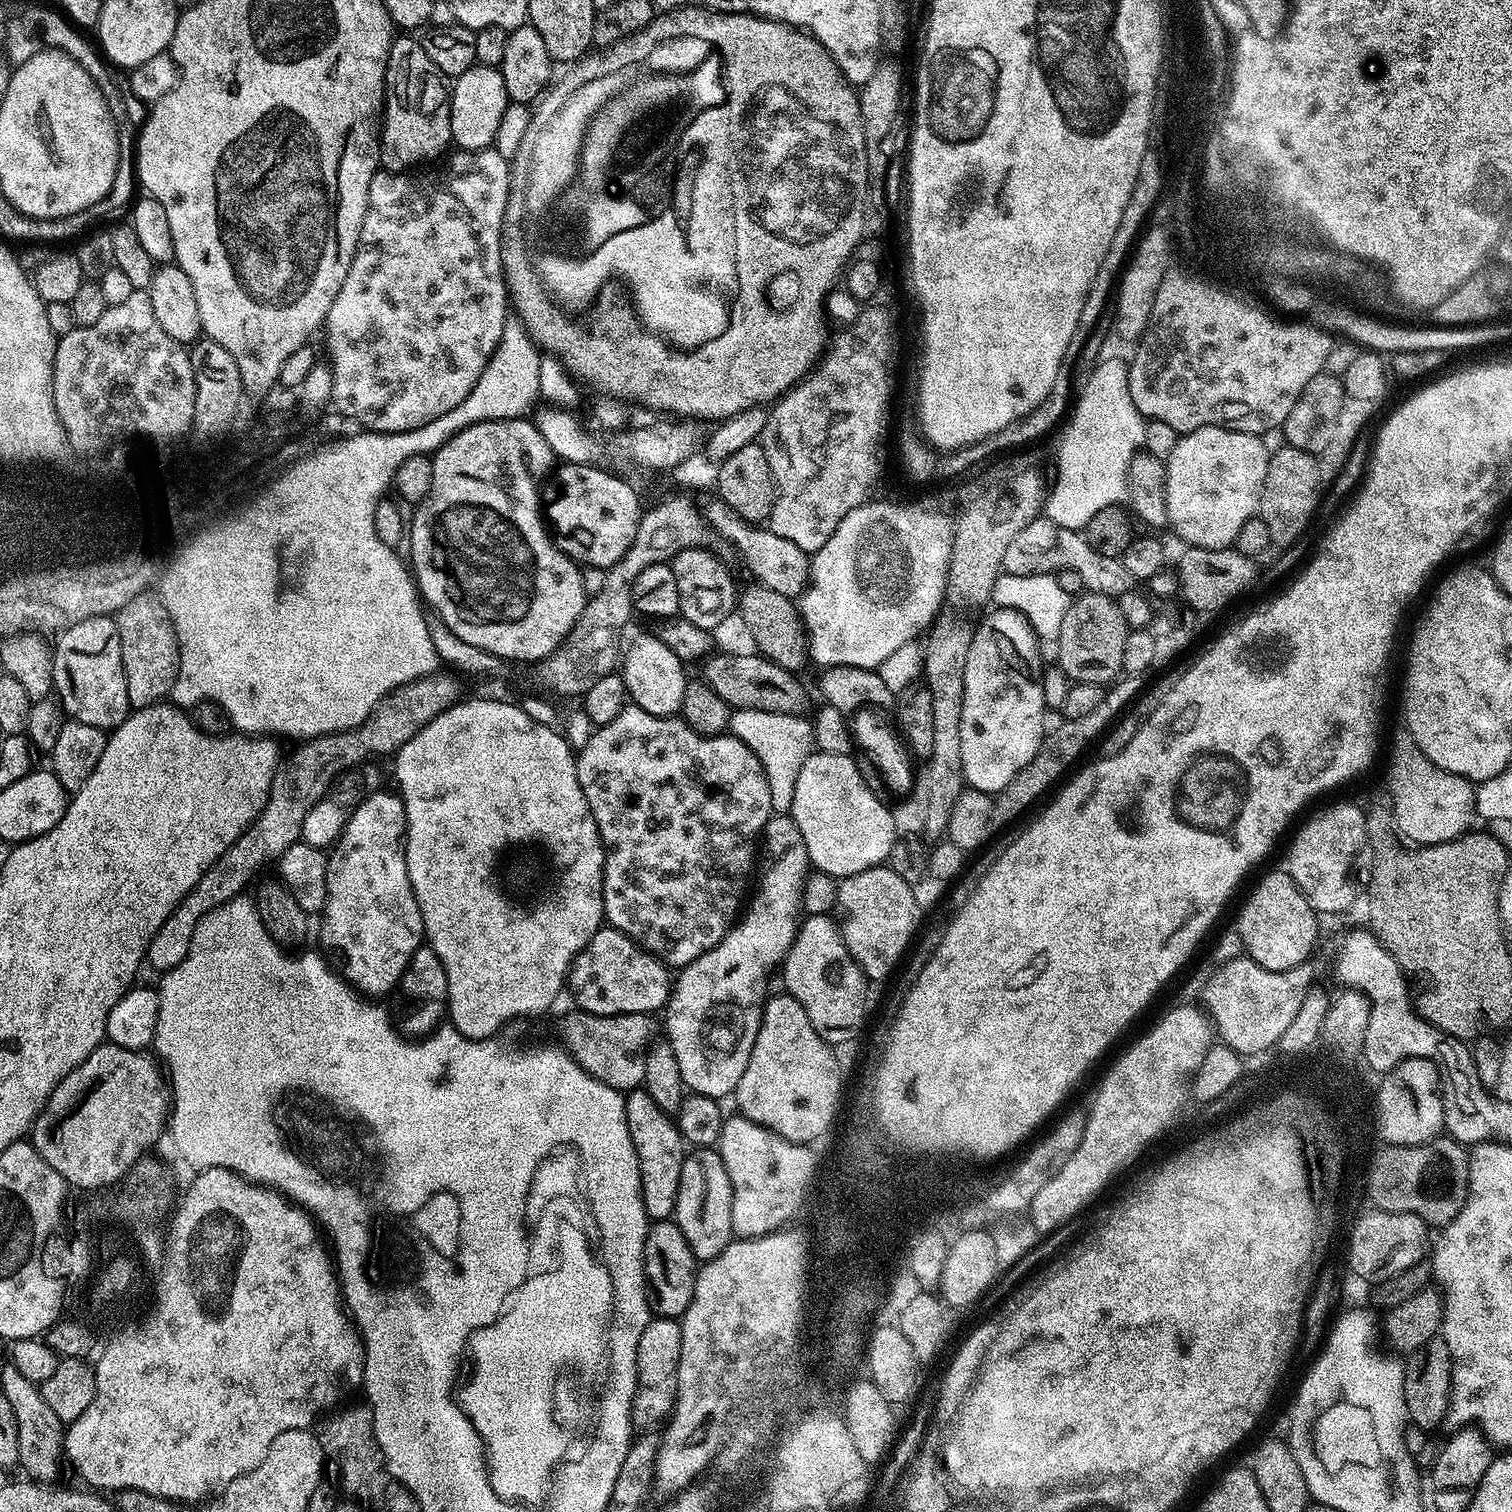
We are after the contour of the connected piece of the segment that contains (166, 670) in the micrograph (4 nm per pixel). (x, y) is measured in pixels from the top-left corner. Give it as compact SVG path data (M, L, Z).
M159 595L131 598L115 612L114 619L118 626L118 642L122 642L122 670L126 674L129 705L133 709L145 708L171 697L180 669L180 639Z

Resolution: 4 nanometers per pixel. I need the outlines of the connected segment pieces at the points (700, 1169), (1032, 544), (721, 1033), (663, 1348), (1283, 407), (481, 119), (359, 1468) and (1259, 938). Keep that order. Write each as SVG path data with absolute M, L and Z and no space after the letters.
M693 1147L687 1153L682 1162L682 1178L678 1182L678 1194L676 1195L676 1211L674 1223L682 1230L690 1250L696 1255L697 1261L712 1260L726 1246L732 1243L734 1233L732 1231L732 1187L730 1186L730 1174L726 1174L726 1166L722 1162L719 1151L715 1147Z
M1037 518L1024 527L1006 546L1006 558L1003 571L1010 574L1056 574L1069 568L1082 578L1084 588L1094 594L1102 594L1119 598L1122 594L1133 591L1138 581L1123 566L1121 557L1098 554L1090 545L1088 539L1079 531L1067 529L1047 518Z
M773 814L766 822L762 833L762 851L758 856L758 872L760 868L760 881L756 884L756 893L747 901L746 907L743 909L742 915L739 917L738 923L729 928L726 935L722 938L720 944L716 944L710 950L706 950L706 954L702 954L694 962L690 962L684 968L679 969L677 978L670 988L668 1003L662 1009L662 1017L664 1016L664 1032L670 1047L674 1050L674 1058L678 1058L678 1070L682 1070L682 1078L684 1079L685 1089L689 1093L697 1096L710 1096L713 1098L721 1098L720 1096L731 1097L735 1093L738 1082L742 1078L742 1074L746 1071L746 1062L750 1062L750 1050L754 1050L754 1042L758 1038L758 1030L762 1022L762 1014L764 1013L764 1002L769 995L768 979L772 976L772 971L779 969L783 965L784 960L788 957L790 946L796 937L796 930L802 923L802 886L804 880L810 871L808 863L808 851L806 850L806 842L802 842L802 830L798 830L798 826L792 821L791 815Z
M655 1317L649 1322L639 1338L637 1346L637 1386L631 1406L631 1423L637 1429L659 1425L671 1413L676 1402L676 1375L678 1354L681 1350L681 1328L677 1319Z
M1170 270L1154 294L1150 322L1135 345L1136 353L1128 364L1130 398L1148 420L1166 422L1178 434L1193 432L1202 426L1218 426L1255 436L1283 429L1298 394L1306 390L1310 378L1321 375L1326 354L1334 343L1328 332L1311 322L1299 324L1296 318L1281 318L1263 312L1256 304L1247 304L1188 272Z
M476 64L460 76L455 77L450 88L450 130L452 144L465 152L477 152L480 148L490 148L494 142L494 133L498 130L500 119L510 107L506 94L506 82L502 82L499 68L485 64Z
M364 1402L354 1405L353 1408L343 1408L336 1410L341 1412L333 1411L325 1415L315 1425L314 1431L320 1448L331 1463L332 1460L336 1463L336 1468L340 1471L339 1483L342 1488L344 1483L346 1491L354 1492L358 1496L383 1497L390 1477L384 1466L384 1456L380 1452L380 1447L376 1445L376 1435L372 1429L372 1410Z
M1280 870L1266 873L1257 882L1256 889L1245 898L1234 928L1240 933L1249 960L1266 970L1285 972L1309 959L1316 944L1316 920L1318 913L1298 890L1294 878L1288 871Z

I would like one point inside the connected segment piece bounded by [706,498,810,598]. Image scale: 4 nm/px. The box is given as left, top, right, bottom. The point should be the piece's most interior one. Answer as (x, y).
(777, 564)

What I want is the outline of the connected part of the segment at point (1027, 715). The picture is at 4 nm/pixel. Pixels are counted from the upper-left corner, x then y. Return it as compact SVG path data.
M993 607L977 623L970 654L966 654L960 715L962 770L967 787L989 794L1001 792L1044 743L1046 709L1042 690L1035 679L1028 677L1035 677L1041 667L1037 640L1026 618L1009 608Z

